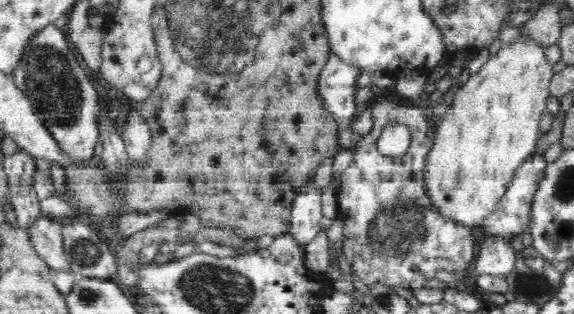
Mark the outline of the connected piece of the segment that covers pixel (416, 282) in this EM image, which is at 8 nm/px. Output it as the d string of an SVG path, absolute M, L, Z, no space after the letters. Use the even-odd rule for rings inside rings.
M383 100L375 106L370 105L370 108L373 108L373 128L351 148L352 162L340 174L340 183L337 186L337 217L343 220L343 240L338 242L338 250L345 255L355 277L368 287L381 283L414 291L431 282L435 278L435 272L439 270L466 274L475 258L475 242L471 229L465 225L455 226L455 221L443 222L443 218L439 218L439 214L431 210L432 204L427 202L427 194L423 194L423 166L427 166L427 156L433 142L425 113L413 104L403 104L401 100ZM395 123L407 125L411 133L409 148L399 158L382 155L376 148L376 142L385 126Z

